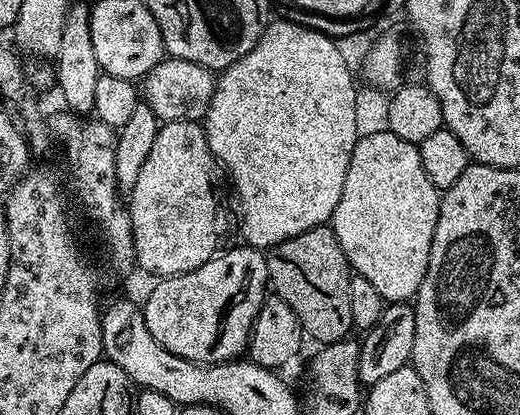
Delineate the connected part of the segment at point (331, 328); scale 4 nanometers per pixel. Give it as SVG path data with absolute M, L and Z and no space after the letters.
M330 226L305 230L285 242L275 244L266 253L267 279L274 295L279 296L297 314L304 333L320 345L336 344L353 332L353 314L349 310L349 282L353 275Z

